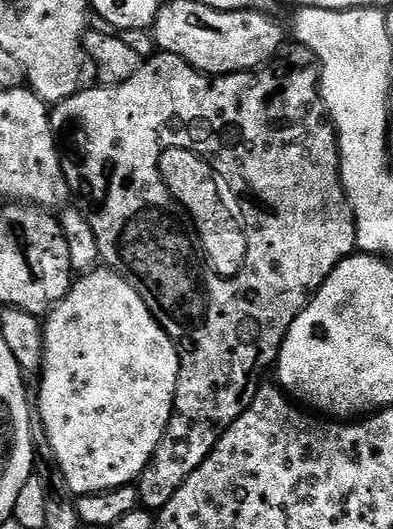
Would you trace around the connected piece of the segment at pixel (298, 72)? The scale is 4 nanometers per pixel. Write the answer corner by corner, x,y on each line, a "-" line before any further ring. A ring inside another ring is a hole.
156,51
156,54
152,58
145,60
138,67
138,71
134,71
134,75
130,75
130,79
126,79
126,83
121,85
109,85
107,87
95,87
96,89
88,89
89,87
81,88
79,93
76,93
70,99
60,102
59,105
55,106
51,110
50,116
52,119
52,131
56,134
56,143
60,150
60,166
64,172
64,178
68,181
68,188
74,194
80,202
78,202
79,208
82,210
85,217
87,217
90,227
94,231
94,239
98,239
98,247
100,248
100,261
103,262
107,268
113,269
118,275
122,275
122,279
126,279
130,283
130,287
134,287
134,291
138,291
138,295
142,295
142,303
146,303
146,307
154,315
154,319
160,326
166,331
166,335
170,335
170,339
175,343
176,350
180,353
180,370
178,371
178,383
176,384
176,394
174,395
174,403
172,404
172,418
168,424
167,431
164,432
163,439
158,443
158,447
154,451
152,461
142,471
140,480
138,482
138,501
141,506
145,509
153,511
159,511
166,507
166,503
170,503
170,499
174,499
174,491
178,491
178,487
182,487
184,480
199,467
201,463
210,455
210,451
218,443
218,439
223,435
229,427
237,421
241,415
250,407
250,403
254,399
254,395
260,390
262,382
265,380
264,372
271,370
276,364
276,359
280,355
280,348
282,343
286,339
286,335
290,331
290,327
294,323
294,319
298,319
300,312
308,306
308,302
312,300
312,297
320,290
322,283
325,279
332,274
334,267
338,263
345,261
347,257
353,256
354,250
356,249
356,220
352,218
352,214
348,208
348,197
344,194
344,188
340,182
340,146
338,144
338,138
336,136
336,130
324,108
324,102
320,99
320,69
318,68
317,62
313,60
311,56
303,55
292,66
287,69
286,66
280,65
277,69
273,67
261,67
258,69
251,70
247,73
225,73
223,75
209,75
201,73
200,70
195,69
193,65
188,65
186,62
173,53
166,53
163,51
-
180,149
180,150
192,150
199,157
203,158
205,162
211,167
212,170
220,177
220,181
223,182
225,190
228,195
233,199
237,213
240,216
240,220
243,223
243,229
246,231
247,251
246,260
242,265
242,270
238,271
237,275
233,277
218,277
211,269
205,267
202,264
199,256
192,257
192,245
194,249
194,233
190,228
190,222
188,220
188,214
180,208
180,205
170,195
170,191
166,187
166,183
160,178
160,157
166,150

